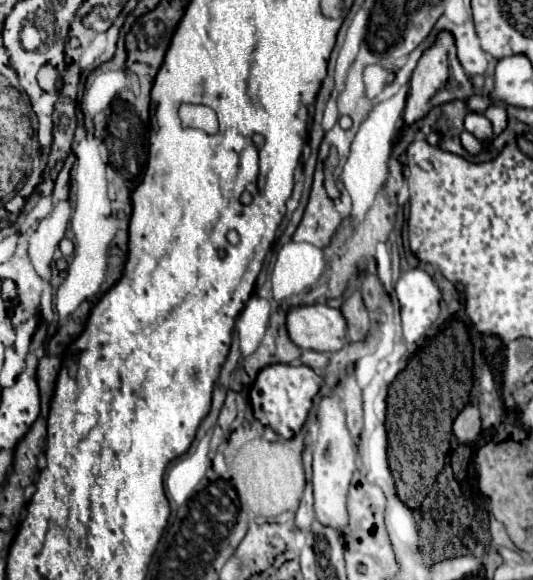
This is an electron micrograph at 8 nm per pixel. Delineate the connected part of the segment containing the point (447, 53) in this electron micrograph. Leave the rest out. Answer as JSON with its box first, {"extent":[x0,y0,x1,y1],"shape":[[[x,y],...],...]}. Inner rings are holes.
{"extent":[404,30,472,126],"shape":[[[442,30],[442,32],[436,34],[434,44],[424,50],[424,54],[418,60],[418,66],[416,66],[412,78],[410,78],[410,96],[408,96],[406,110],[404,110],[406,126],[424,118],[426,112],[430,112],[432,106],[450,102],[454,98],[468,98],[468,96],[472,96],[472,82],[466,78],[464,68],[458,62],[456,40],[450,32]]]}

